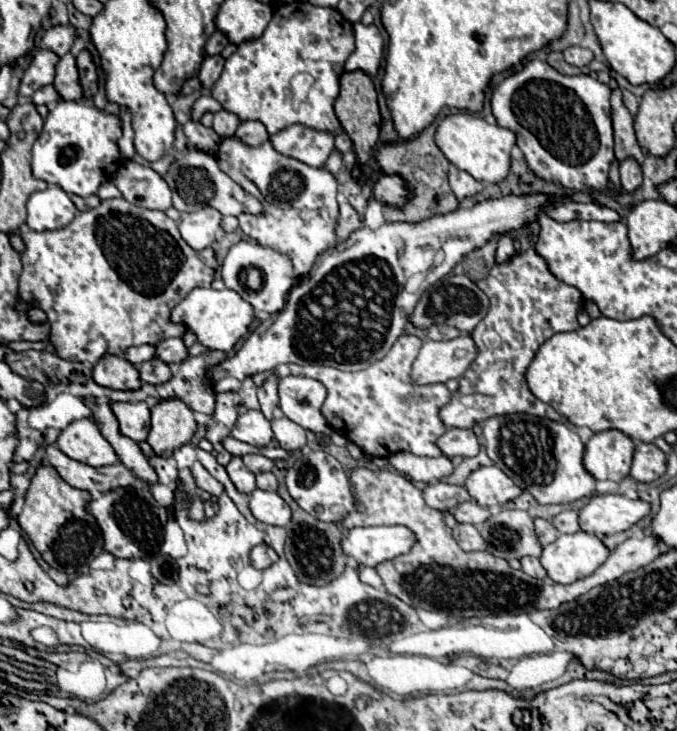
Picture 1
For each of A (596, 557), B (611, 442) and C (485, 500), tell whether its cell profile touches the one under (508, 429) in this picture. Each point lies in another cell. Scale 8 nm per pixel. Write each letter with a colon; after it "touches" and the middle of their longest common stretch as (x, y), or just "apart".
A: apart
B: touches (584, 466)
C: touches (508, 476)

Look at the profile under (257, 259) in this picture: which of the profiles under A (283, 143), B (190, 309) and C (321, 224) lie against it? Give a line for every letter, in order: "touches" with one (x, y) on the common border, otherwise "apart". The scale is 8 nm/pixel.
A: apart
B: touches (243, 299)
C: touches (276, 251)

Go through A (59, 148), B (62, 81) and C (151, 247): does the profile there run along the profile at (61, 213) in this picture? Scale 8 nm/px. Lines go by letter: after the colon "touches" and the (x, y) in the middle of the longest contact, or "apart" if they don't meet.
A: touches (60, 187)
B: apart
C: touches (54, 229)

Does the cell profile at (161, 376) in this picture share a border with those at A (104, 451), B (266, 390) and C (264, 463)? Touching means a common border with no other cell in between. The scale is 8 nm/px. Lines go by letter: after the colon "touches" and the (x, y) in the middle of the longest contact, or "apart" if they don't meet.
A: apart
B: apart
C: apart

